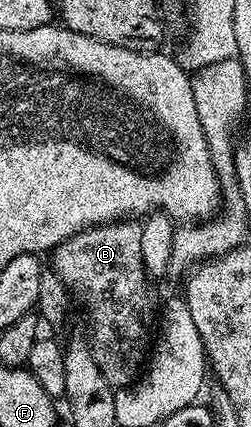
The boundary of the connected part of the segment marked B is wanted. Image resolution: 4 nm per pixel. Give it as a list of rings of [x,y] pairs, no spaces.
[[[135,220],[110,221],[106,225],[93,225],[68,237],[51,250],[50,268],[68,288],[73,298],[80,300],[88,315],[86,340],[91,345],[93,359],[98,370],[113,387],[127,387],[141,376],[150,356],[150,346],[154,341],[154,326],[158,321],[158,301],[152,290],[153,278],[149,276],[142,259],[142,231]]]

